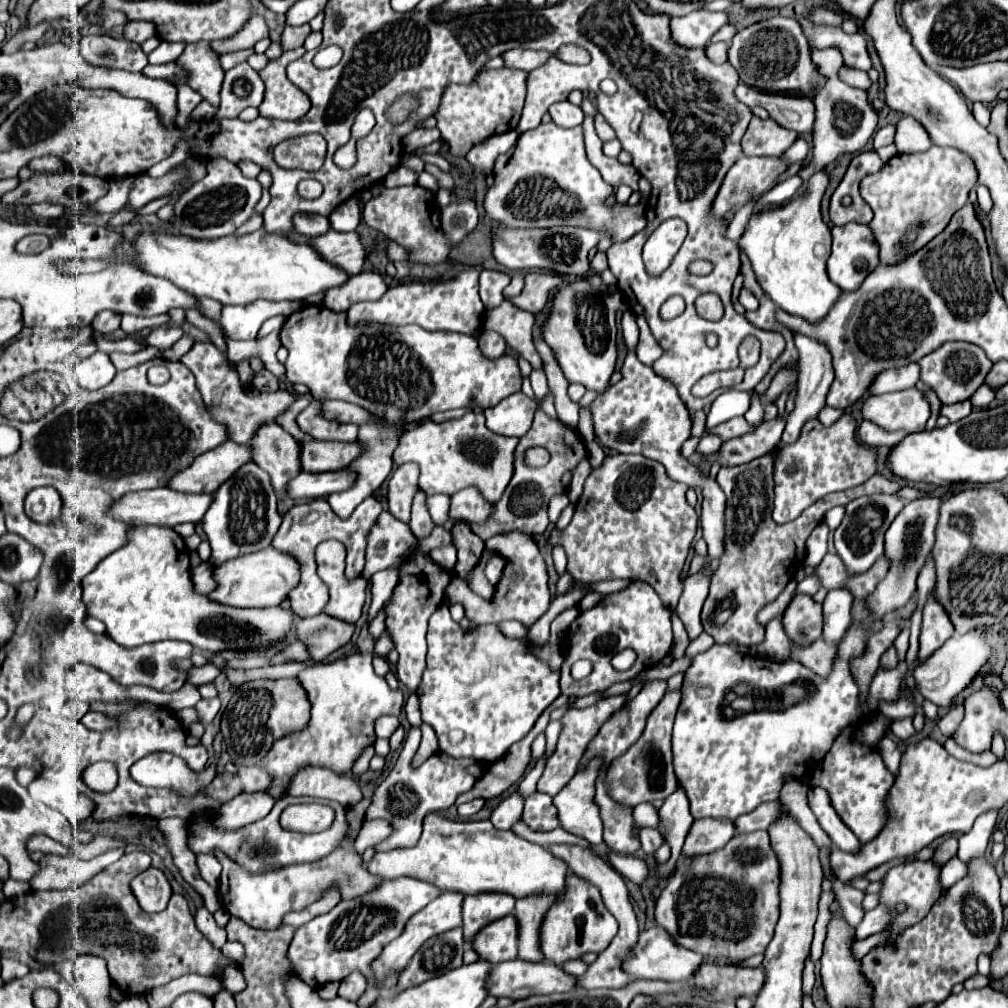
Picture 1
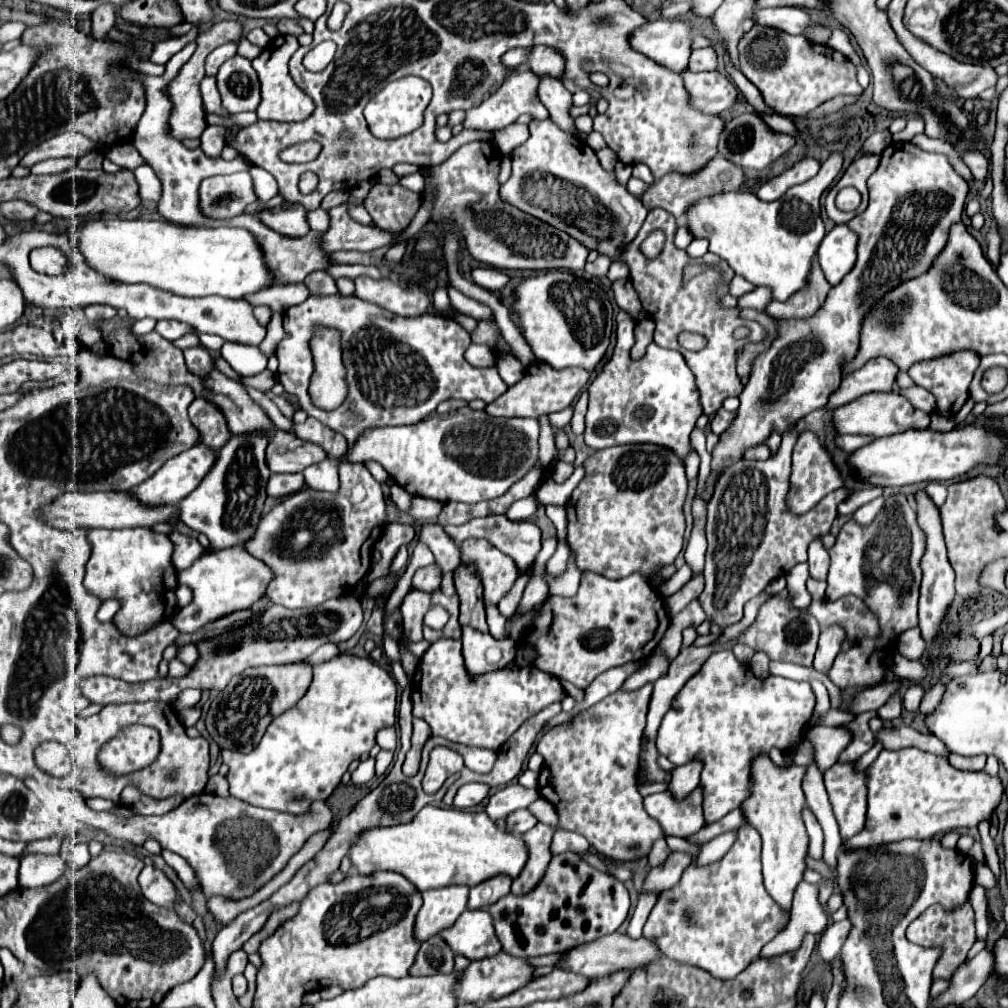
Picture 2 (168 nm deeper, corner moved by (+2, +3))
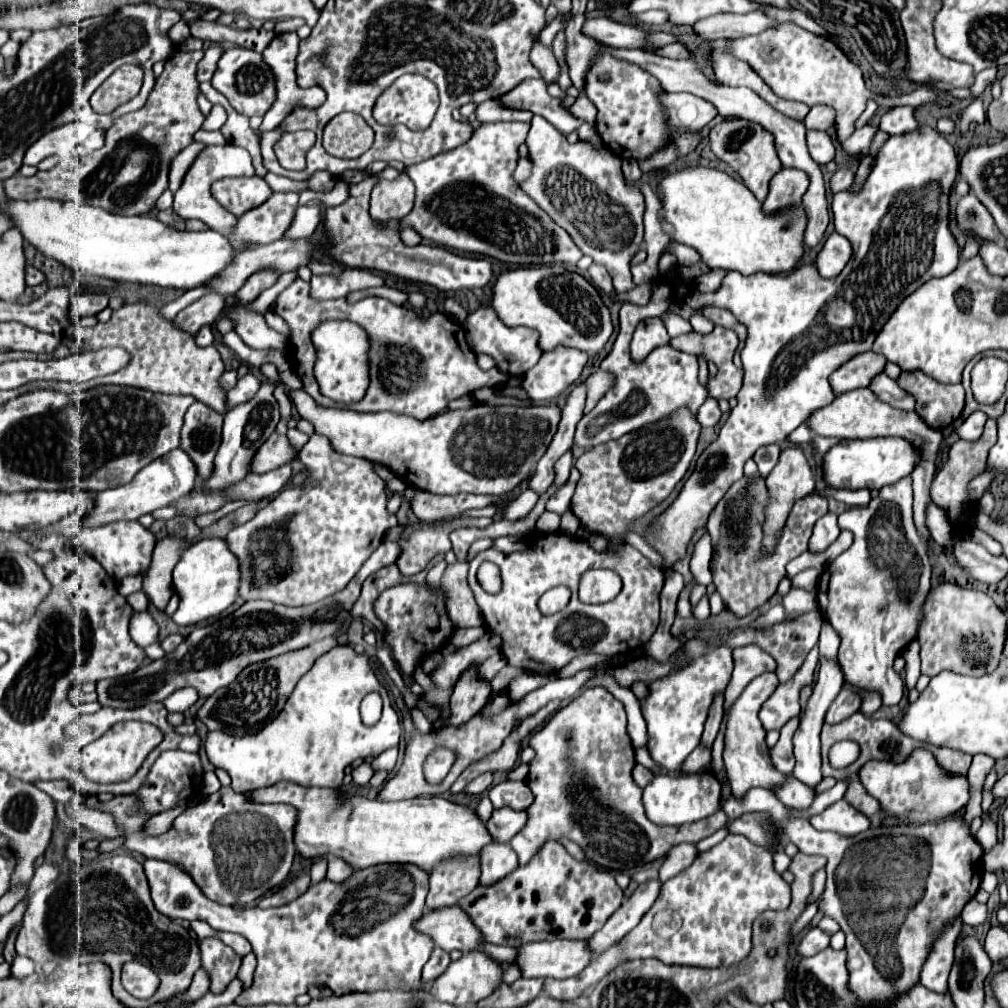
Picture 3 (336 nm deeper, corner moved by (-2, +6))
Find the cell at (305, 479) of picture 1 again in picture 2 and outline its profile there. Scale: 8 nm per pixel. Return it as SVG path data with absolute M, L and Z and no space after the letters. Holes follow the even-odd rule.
M272 474L266 488L268 488L268 496L286 498L306 488L306 482L302 474Z

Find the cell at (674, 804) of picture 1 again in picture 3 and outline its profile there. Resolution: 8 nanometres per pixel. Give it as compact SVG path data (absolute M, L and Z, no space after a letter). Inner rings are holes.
M718 693L718 695L714 695L714 703L710 705L710 711L708 711L708 719L706 719L704 735L702 735L702 745L712 747L714 739L718 735L720 723L722 723L722 715L724 715L724 693Z

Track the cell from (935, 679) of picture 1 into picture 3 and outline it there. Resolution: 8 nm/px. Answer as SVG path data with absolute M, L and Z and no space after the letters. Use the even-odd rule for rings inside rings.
M842 689L842 691L838 693L838 697L834 699L834 703L830 705L830 709L828 709L826 717L824 717L824 723L830 723L830 725L840 723L842 719L846 719L846 717L850 717L852 713L860 711L860 703L862 703L862 701L860 701L860 697L858 697L856 693L848 691L848 689Z

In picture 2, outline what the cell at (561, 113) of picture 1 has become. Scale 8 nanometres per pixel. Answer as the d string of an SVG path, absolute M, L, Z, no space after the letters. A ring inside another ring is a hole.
M542 76L540 86L538 86L538 96L540 96L540 102L546 106L546 110L550 112L550 118L562 130L576 136L574 120L570 116L570 108L574 106L572 94L562 86L562 82L556 78L550 78L550 76Z

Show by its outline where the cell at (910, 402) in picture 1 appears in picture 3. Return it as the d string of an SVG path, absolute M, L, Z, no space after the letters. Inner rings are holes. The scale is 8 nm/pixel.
M854 389L854 391L846 391L842 395L838 395L828 407L816 409L814 413L810 413L810 417L804 421L810 431L814 431L820 437L836 437L836 439L870 439L870 437L900 437L906 439L908 443L912 443L914 447L918 447L920 453L920 461L912 471L912 479L914 479L914 523L920 531L920 535L928 537L928 527L924 523L926 515L924 509L930 501L930 483L934 479L936 473L936 457L940 451L940 443L942 443L942 433L934 431L932 427L926 427L926 423L922 423L922 419L918 419L918 415L914 415L914 411L898 411L886 403L882 403L880 399L874 399L874 393L870 389Z

